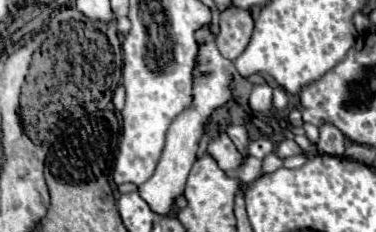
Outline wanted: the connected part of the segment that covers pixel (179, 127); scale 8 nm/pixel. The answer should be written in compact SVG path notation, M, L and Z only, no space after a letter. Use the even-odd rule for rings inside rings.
M206 23L196 31L196 43L198 43L198 55L196 55L196 65L192 71L194 77L194 85L192 85L192 105L188 109L184 109L168 127L166 133L166 145L162 151L162 157L158 161L158 167L154 171L154 175L140 185L138 193L142 195L142 199L150 205L152 211L156 211L158 215L166 215L172 211L174 207L174 199L176 195L180 195L184 191L186 185L186 177L196 161L196 151L198 151L198 143L200 137L204 133L204 123L206 119L222 105L226 105L232 99L232 89L236 85L236 81L240 79L240 75L236 73L236 67L232 61L228 61L226 57L222 57L222 53L216 47L216 37L212 33L212 25Z

